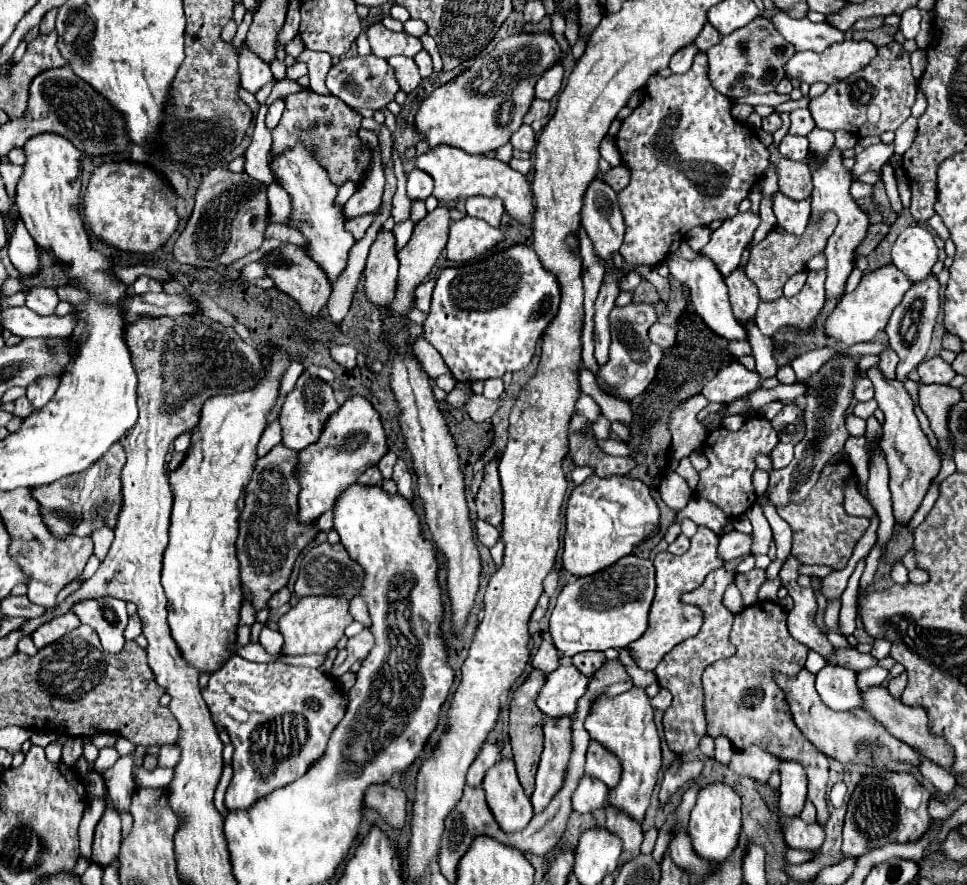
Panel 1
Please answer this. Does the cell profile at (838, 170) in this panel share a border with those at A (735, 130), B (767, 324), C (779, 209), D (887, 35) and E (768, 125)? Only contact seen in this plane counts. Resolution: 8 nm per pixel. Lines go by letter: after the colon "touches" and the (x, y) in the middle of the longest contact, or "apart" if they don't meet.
A: apart
B: touches (824, 283)
C: touches (810, 207)
D: apart
E: apart

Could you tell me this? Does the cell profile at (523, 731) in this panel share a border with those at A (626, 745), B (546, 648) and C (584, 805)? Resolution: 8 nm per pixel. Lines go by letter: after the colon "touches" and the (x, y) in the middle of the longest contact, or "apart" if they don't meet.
A: apart
B: touches (540, 671)
C: apart

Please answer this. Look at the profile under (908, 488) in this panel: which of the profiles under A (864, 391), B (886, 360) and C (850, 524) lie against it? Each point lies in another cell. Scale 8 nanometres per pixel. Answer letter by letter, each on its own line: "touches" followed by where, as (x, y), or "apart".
A: touches (872, 384)
B: touches (883, 375)
C: apart

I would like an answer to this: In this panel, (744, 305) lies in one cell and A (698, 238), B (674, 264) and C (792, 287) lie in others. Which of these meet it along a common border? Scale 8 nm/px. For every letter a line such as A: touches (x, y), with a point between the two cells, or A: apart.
A: apart
B: touches (729, 300)
C: apart

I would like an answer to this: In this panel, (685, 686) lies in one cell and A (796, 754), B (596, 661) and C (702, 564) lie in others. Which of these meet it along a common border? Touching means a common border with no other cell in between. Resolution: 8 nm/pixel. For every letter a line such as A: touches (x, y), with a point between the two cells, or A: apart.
A: touches (707, 666)
B: apart
C: touches (693, 605)

